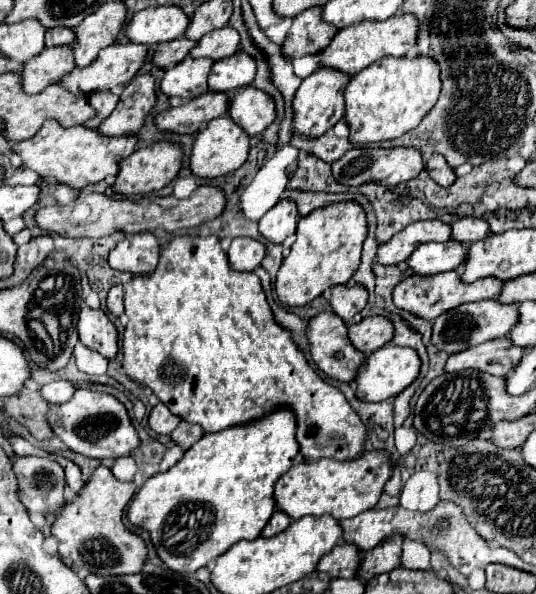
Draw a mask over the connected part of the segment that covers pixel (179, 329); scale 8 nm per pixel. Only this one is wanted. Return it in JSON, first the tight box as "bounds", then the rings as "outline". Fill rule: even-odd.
{"bounds":[122,236,368,462],"outline":[[[174,236],[174,238],[170,238],[170,244],[162,250],[158,268],[150,276],[136,276],[134,280],[130,280],[130,284],[126,286],[124,306],[126,306],[128,326],[124,328],[124,338],[122,338],[122,356],[124,356],[122,358],[122,368],[124,368],[126,376],[130,380],[142,384],[142,386],[148,386],[158,396],[158,400],[168,404],[170,412],[180,416],[184,422],[198,424],[198,426],[202,426],[204,434],[210,434],[210,432],[220,432],[220,430],[226,430],[226,428],[232,428],[232,426],[242,426],[242,424],[260,420],[260,418],[268,416],[270,412],[274,412],[278,408],[288,408],[296,416],[296,440],[300,444],[300,454],[304,456],[304,460],[334,458],[334,460],[344,462],[344,460],[356,460],[364,454],[368,434],[366,434],[366,426],[360,420],[360,416],[352,410],[352,406],[346,402],[344,394],[338,388],[322,382],[322,378],[312,370],[312,366],[304,358],[304,354],[294,346],[290,332],[280,328],[274,322],[272,310],[266,302],[266,296],[262,292],[258,276],[254,272],[234,272],[230,268],[226,252],[220,248],[220,240],[216,236],[206,236],[206,238],[202,238],[202,236],[194,236],[194,238]]]}

